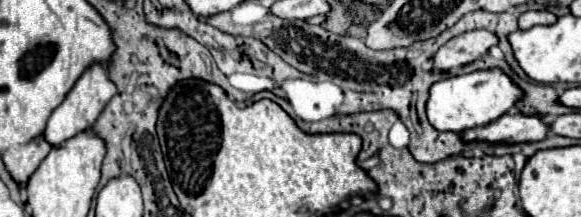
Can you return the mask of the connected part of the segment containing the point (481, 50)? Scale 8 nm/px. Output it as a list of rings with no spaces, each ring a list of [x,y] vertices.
[[[471,30],[461,36],[455,36],[435,52],[433,70],[447,72],[451,68],[471,64],[473,60],[487,54],[489,48],[495,44],[499,44],[499,38],[497,38],[497,34],[493,34],[489,30]]]

